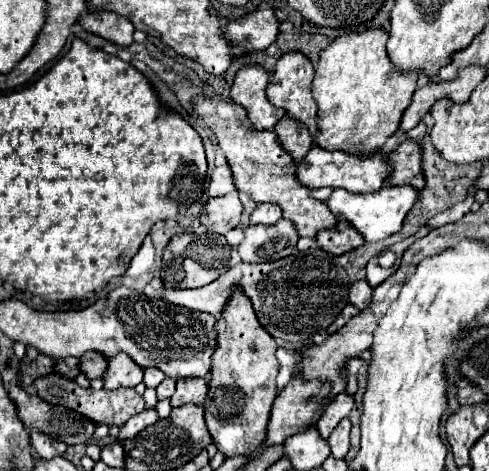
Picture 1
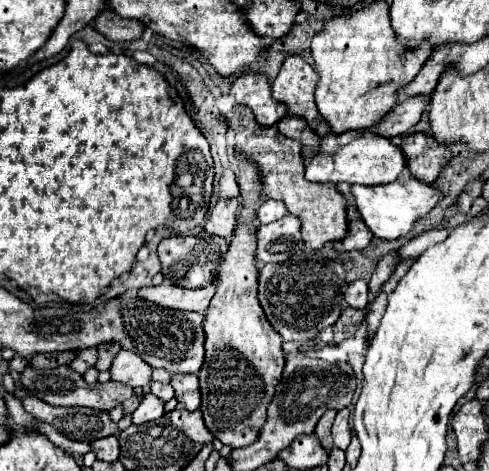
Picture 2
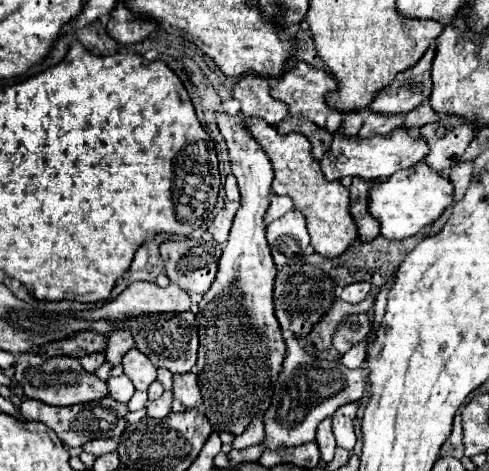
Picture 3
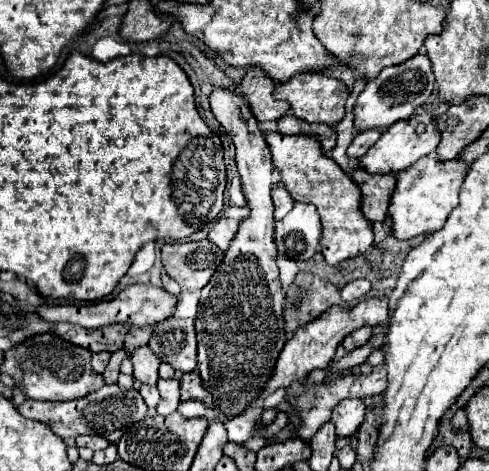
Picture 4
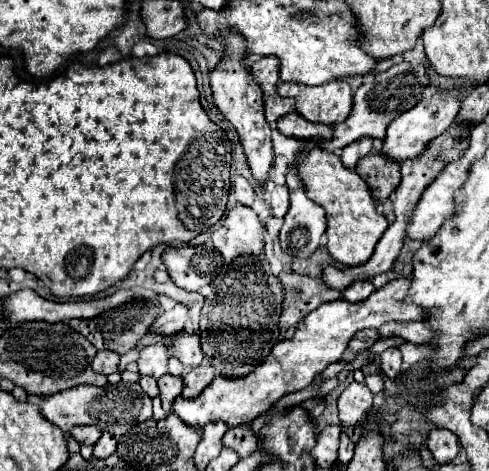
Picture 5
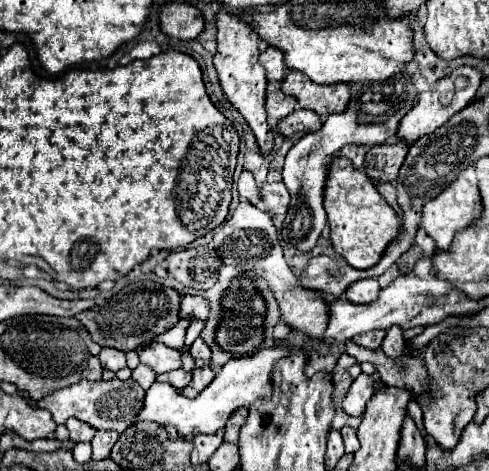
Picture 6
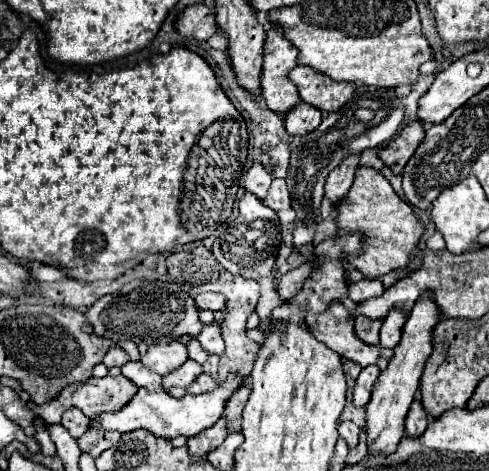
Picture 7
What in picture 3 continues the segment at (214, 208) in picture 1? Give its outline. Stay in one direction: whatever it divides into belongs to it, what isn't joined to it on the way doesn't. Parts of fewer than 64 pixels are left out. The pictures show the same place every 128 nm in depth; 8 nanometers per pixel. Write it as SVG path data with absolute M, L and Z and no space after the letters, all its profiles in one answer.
M226 202L222 206L222 210L216 214L214 222L210 222L208 226L208 232L214 236L216 242L226 242L228 238L228 232L230 232L230 226L232 226L232 220L234 220L234 214L238 210L238 202Z

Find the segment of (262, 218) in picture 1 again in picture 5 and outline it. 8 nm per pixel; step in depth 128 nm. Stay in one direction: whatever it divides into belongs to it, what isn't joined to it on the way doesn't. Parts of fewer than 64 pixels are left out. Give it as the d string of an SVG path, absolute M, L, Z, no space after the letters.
M272 186L270 188L270 206L274 216L282 218L288 212L288 188L286 186Z

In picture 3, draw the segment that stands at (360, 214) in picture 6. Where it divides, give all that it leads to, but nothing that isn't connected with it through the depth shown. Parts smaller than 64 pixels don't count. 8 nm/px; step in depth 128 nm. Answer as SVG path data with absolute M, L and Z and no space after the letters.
M244 118L244 126L250 130L256 142L260 142L262 150L272 162L274 168L274 182L272 192L280 196L290 196L294 202L294 208L300 210L306 218L306 226L310 232L310 244L312 248L326 256L336 258L340 256L354 240L356 240L356 226L350 216L350 200L348 190L340 182L328 182L324 180L320 166L310 156L310 144L300 134L286 134L280 136L276 128L264 124L264 120L256 118Z

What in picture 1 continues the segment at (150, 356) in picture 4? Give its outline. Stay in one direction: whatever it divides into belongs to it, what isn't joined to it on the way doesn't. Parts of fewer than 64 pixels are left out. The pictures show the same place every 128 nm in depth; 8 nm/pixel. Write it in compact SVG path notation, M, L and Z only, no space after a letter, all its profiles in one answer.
M124 352L116 354L112 360L108 360L108 368L102 376L104 390L116 390L116 388L134 388L142 382L144 370L132 362L132 358L124 356Z

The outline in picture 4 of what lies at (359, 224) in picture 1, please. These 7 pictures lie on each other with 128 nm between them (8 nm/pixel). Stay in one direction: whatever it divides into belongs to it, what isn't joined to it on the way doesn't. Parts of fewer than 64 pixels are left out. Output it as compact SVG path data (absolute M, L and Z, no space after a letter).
M428 154L414 166L396 176L396 188L390 196L388 216L392 220L392 234L398 240L408 240L418 234L430 234L443 226L451 211L458 206L460 186L466 176L466 166L460 158L440 164L436 156Z

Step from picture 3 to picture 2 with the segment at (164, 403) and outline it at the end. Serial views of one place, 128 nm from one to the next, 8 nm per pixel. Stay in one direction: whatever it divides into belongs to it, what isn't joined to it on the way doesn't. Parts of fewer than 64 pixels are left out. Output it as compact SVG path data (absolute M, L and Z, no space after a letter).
M146 394L140 406L132 414L132 424L144 424L158 420L164 414L164 402L158 400L154 394Z

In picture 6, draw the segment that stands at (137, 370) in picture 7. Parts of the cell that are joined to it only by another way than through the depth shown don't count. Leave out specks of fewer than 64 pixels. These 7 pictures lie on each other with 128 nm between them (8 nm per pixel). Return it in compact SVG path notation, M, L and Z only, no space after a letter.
M140 364L134 372L132 372L132 378L144 388L144 390L148 390L152 384L154 384L154 380L156 380L156 374L152 372L152 368L148 368L148 366L144 366L144 364Z

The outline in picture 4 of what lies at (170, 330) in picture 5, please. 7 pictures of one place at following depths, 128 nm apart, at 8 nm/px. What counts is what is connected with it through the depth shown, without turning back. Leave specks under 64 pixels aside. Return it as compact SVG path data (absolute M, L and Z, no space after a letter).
M148 326L148 328L130 328L128 334L124 336L124 350L132 352L134 348L148 344L150 332L152 332L152 326Z

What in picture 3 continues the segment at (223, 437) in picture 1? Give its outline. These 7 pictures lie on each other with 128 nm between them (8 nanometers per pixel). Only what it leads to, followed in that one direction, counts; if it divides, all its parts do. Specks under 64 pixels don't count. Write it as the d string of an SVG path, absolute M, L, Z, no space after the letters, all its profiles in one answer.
M216 114L220 134L228 146L232 174L240 188L240 208L220 256L220 266L212 288L198 304L198 384L202 390L206 416L216 432L242 434L252 418L268 410L276 378L282 370L286 344L272 308L272 284L276 266L264 240L264 214L272 194L272 166L264 150L250 136L242 116Z

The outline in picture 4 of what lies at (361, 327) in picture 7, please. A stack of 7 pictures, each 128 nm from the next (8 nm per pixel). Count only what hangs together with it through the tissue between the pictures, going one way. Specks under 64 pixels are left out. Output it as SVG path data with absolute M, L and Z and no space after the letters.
M362 326L362 328L358 328L358 330L354 330L354 332L350 332L344 340L342 340L342 346L344 346L344 350L354 350L354 348L360 348L360 346L364 346L366 342L368 342L368 338L370 338L370 332L372 332L372 328L370 326Z

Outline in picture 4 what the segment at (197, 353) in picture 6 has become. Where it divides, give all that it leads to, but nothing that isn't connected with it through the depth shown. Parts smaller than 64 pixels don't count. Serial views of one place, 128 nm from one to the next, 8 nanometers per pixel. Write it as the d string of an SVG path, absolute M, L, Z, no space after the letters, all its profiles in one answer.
M168 318L152 328L150 344L160 362L168 362L176 372L196 370L196 332L192 318Z

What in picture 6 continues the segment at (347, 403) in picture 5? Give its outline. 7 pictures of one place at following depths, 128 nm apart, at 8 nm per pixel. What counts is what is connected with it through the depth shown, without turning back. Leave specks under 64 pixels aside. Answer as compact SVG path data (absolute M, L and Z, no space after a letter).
M360 374L350 390L346 392L346 398L342 402L342 410L348 414L348 416L362 416L364 414L364 408L366 408L366 402L374 396L374 382L380 380L376 374L374 376L368 376L368 374Z

